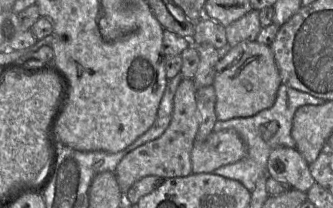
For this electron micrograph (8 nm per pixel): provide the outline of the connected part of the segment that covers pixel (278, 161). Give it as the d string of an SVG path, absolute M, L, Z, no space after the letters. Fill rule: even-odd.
M277 147L271 150L267 160L267 176L286 182L289 187L307 192L315 183L309 164L296 148Z

